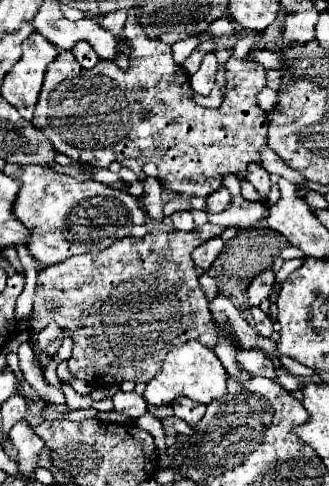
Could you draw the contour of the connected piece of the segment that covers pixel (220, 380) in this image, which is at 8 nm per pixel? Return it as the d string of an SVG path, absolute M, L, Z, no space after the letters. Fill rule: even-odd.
M187 341L173 351L167 353L161 371L147 383L147 389L143 393L147 403L153 405L167 405L175 401L177 397L191 397L193 401L199 401L203 405L211 403L213 399L219 399L227 393L227 371L223 371L223 365L219 363L219 357L213 355L211 349L203 347L197 341Z

